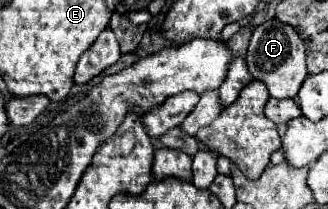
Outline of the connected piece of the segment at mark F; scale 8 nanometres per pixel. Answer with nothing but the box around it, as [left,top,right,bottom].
[246,19,308,99]

